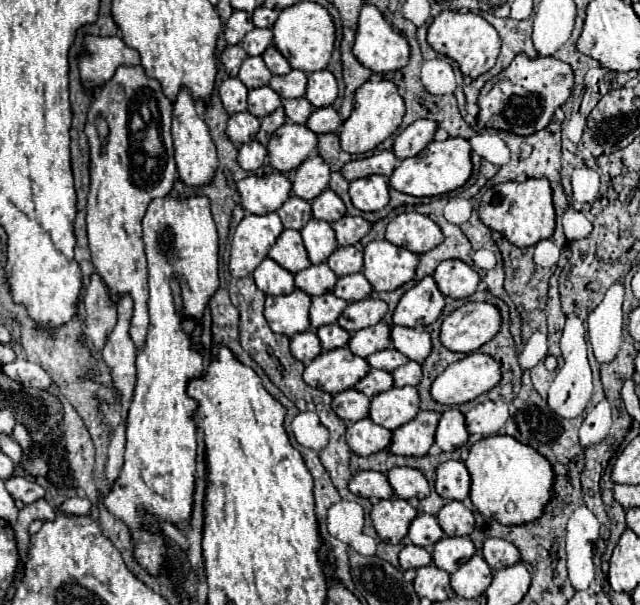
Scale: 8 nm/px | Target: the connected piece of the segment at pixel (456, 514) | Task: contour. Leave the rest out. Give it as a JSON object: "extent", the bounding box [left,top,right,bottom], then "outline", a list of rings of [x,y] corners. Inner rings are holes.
{"extent":[438,502,474,536],"outline":[[[446,502],[438,512],[438,524],[448,536],[468,536],[474,530],[474,516],[462,502]]]}

